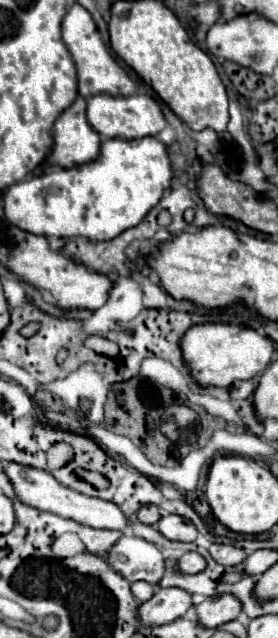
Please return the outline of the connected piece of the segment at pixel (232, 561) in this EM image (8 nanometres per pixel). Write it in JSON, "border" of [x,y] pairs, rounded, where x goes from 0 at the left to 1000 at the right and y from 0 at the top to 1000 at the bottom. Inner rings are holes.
{"border":[[[763,853],[755,868],[784,884],[806,884],[806,887],[871,884],[892,871],[878,859],[856,859],[856,856],[835,856],[835,853]]]}

